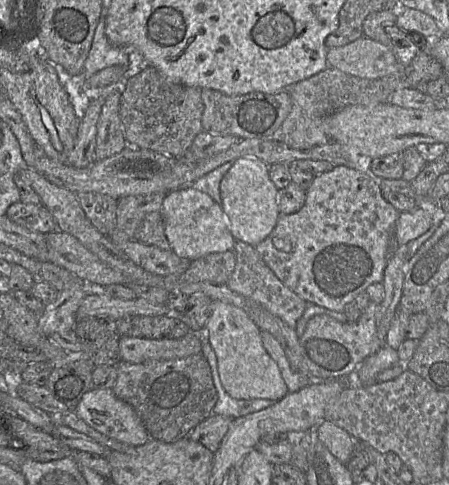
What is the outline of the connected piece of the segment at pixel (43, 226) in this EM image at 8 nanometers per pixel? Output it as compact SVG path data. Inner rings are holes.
M19 201L9 206L6 216L30 231L47 234L57 229L52 214L43 204Z

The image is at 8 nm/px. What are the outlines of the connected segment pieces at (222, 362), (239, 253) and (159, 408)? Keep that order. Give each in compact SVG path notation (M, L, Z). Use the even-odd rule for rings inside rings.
M213 301L205 331L217 356L221 383L232 398L276 402L289 393L277 363L263 346L261 330L242 308L224 301Z
M237 241L233 251L236 256L236 265L226 285L232 291L259 303L288 326L296 329L297 322L306 309L307 301L288 288L274 274L260 257L255 246Z
M202 353L140 364L121 360L117 364L117 378L112 390L137 412L150 438L167 443L188 437L199 423L212 414L218 397L210 366Z

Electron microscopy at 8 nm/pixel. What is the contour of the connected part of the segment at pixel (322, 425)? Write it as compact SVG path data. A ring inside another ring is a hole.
M322 420L316 427L315 433L319 441L342 464L347 464L355 447L355 440L344 429L328 420Z

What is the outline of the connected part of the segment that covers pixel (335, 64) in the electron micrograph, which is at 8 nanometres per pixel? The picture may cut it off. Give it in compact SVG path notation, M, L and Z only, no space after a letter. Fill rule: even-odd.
M362 36L355 41L340 47L333 47L327 50L328 66L342 72L365 79L377 79L394 70L396 54L393 50L380 42Z

